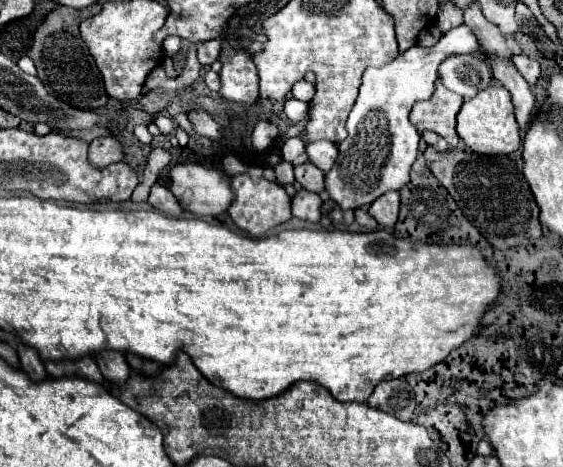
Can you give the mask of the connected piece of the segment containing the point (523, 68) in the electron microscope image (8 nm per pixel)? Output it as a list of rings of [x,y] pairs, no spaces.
[[[515,55],[513,57],[513,65],[517,67],[517,71],[523,75],[523,79],[529,83],[529,85],[535,85],[537,79],[539,79],[539,63],[527,55]]]

